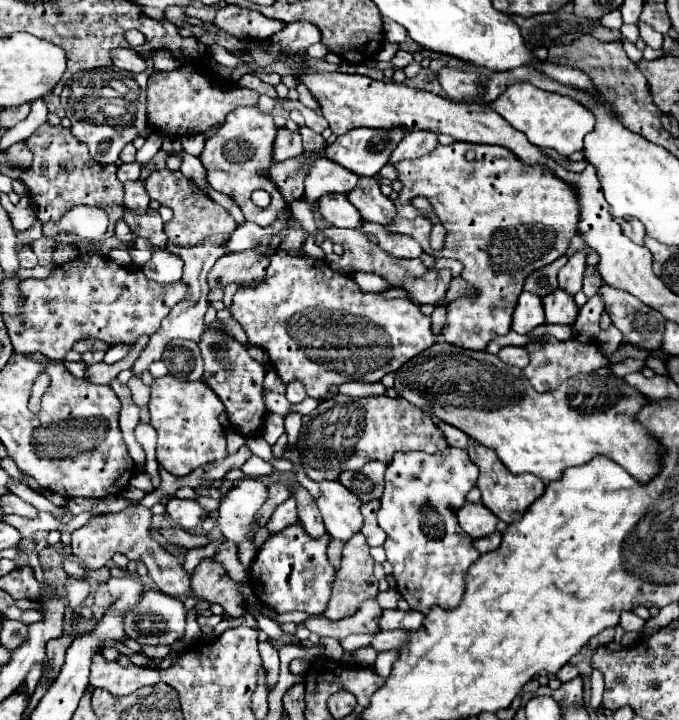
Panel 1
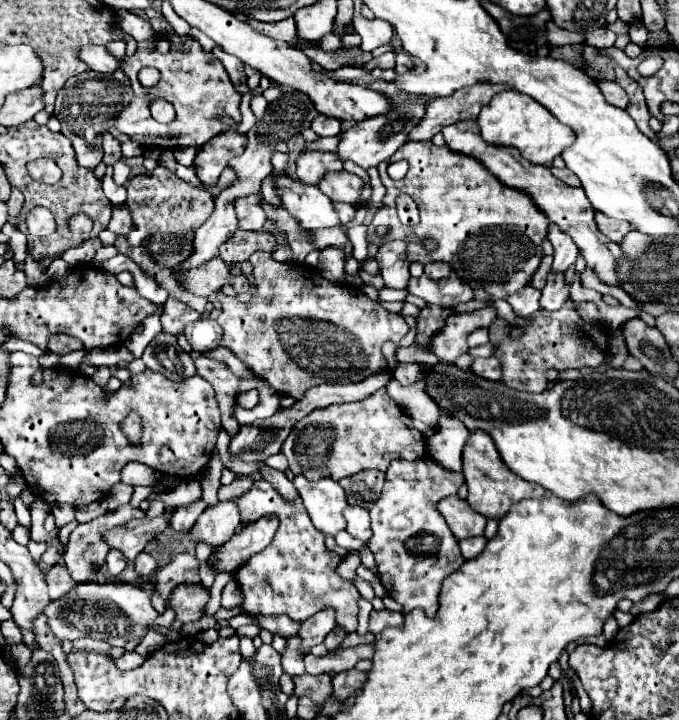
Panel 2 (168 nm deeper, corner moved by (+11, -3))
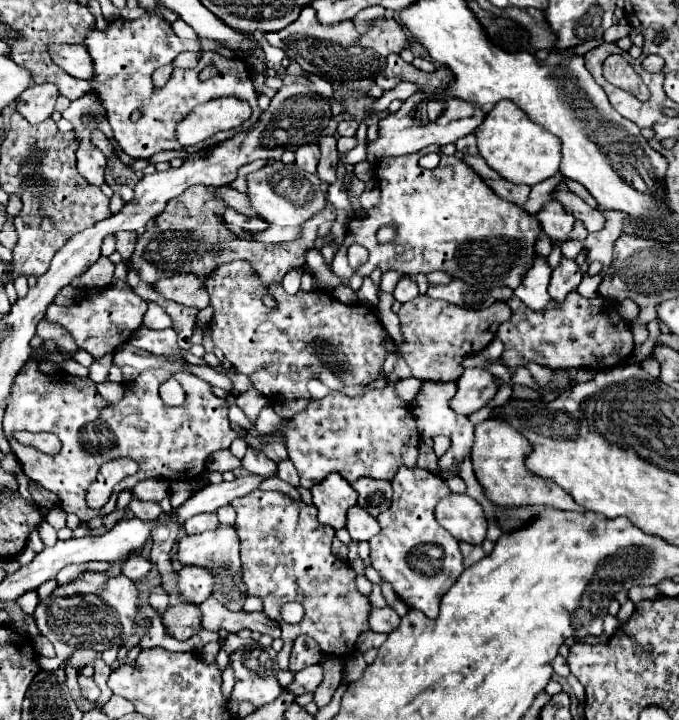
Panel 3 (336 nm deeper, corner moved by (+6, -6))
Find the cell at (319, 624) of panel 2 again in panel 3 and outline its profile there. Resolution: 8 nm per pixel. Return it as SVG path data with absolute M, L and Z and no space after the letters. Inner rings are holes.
M299 636L295 640L293 652L291 652L291 660L289 660L289 670L291 672L299 672L307 666L319 664L321 662L321 650L317 648L315 640L309 636Z

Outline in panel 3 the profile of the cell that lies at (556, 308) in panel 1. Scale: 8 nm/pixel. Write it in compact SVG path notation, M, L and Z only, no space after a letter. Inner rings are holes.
M561 258L559 266L553 270L553 276L551 276L551 284L549 284L549 294L553 300L557 302L563 302L565 296L579 286L581 282L581 268L575 260L569 260L569 258Z

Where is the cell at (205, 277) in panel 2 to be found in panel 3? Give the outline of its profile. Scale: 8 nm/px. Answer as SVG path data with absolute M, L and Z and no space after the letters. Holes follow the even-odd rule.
M177 274L165 280L157 280L153 288L157 294L161 294L167 300L201 310L209 306L209 294L203 288L205 280L207 278L199 278L195 274Z

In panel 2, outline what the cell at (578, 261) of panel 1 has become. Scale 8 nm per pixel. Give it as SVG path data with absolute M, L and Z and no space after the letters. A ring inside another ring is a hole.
M550 223L550 231L548 231L548 239L554 245L554 263L552 263L552 273L564 273L568 267L572 267L576 263L578 257L578 249L574 245L574 241L562 233L556 225Z

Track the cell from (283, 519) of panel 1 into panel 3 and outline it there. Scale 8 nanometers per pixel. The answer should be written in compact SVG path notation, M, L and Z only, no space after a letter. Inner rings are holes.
M185 566L177 572L177 592L181 600L187 600L187 604L201 604L207 600L213 584L215 578L205 568Z

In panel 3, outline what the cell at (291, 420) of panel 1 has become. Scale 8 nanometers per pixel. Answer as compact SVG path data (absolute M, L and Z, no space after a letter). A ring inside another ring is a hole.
M289 460L285 462L279 462L279 470L277 470L277 476L285 482L289 482L293 488L299 486L299 476L297 476L297 470L293 468L293 464Z

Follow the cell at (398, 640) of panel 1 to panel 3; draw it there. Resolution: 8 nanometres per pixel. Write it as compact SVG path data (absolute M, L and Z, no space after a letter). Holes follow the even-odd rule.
M313 664L309 668L297 672L293 682L283 690L291 692L293 696L299 696L299 694L305 694L305 692L313 692L321 680L323 680L323 668L321 668L321 664Z

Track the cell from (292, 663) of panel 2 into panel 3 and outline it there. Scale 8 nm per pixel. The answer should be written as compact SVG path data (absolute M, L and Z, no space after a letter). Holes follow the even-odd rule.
M255 490L249 496L237 498L231 502L231 506L237 512L237 534L240 540L240 558L243 560L243 582L247 586L249 596L257 596L263 600L263 612L277 620L281 630L283 630L283 650L279 652L279 668L287 670L289 664L289 654L293 648L293 642L297 636L307 634L311 636L323 654L327 656L337 656L337 658L349 658L353 656L355 644L359 634L369 630L369 598L363 596L357 586L355 586L355 572L339 558L333 556L331 552L331 540L335 536L335 530L329 526L319 524L317 520L317 508L307 506L303 500L295 502L289 496L281 492L263 492ZM287 602L301 602L305 608L305 622L299 624L287 624L281 618L281 606Z

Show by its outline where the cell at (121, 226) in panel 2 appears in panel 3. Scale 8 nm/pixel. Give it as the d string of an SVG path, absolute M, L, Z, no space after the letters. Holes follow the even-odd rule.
M117 232L117 252L121 254L123 262L127 262L135 250L135 242L137 242L137 234L135 232Z

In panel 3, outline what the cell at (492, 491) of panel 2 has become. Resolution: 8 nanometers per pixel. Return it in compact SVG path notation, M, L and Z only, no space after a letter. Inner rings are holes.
M485 420L475 426L475 442L473 442L473 468L475 476L487 492L487 498L499 506L553 506L557 510L577 510L585 512L575 500L553 480L545 480L541 476L533 476L525 468L525 456L529 454L529 440L521 436L511 424L503 420Z

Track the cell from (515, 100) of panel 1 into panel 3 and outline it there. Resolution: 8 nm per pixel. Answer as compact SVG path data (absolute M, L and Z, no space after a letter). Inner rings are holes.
M503 100L499 102L487 116L487 120L477 128L477 150L489 164L489 168L495 168L501 178L513 182L513 184L537 184L543 182L559 172L561 162L561 140L557 136L551 136L541 126L531 122L527 114L513 106L513 102Z

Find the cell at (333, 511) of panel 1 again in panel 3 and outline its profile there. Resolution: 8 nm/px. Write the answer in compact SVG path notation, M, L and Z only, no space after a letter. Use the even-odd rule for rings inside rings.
M337 472L329 474L323 482L315 484L311 488L311 494L313 494L313 504L319 510L319 522L329 524L335 530L345 526L347 510L353 504L357 504L357 492Z

